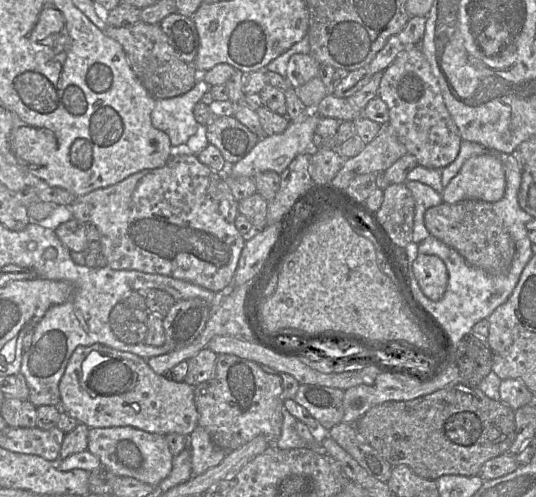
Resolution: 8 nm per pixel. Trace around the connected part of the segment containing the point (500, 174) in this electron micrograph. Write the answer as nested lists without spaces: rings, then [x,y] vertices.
[[[487,152],[465,161],[441,195],[447,204],[466,200],[494,203],[502,199],[505,189],[503,164],[497,153]]]

